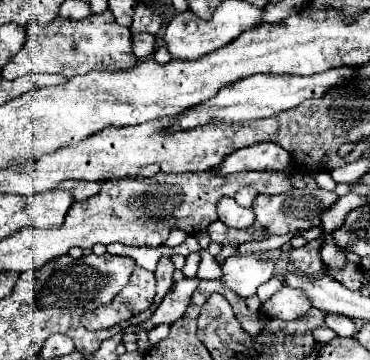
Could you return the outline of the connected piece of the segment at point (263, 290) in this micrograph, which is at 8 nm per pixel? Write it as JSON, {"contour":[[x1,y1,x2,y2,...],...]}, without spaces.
{"contour":[[274,276,268,282,259,286,256,295,260,298,260,302,264,303,268,298,280,290,284,284,282,280]]}

